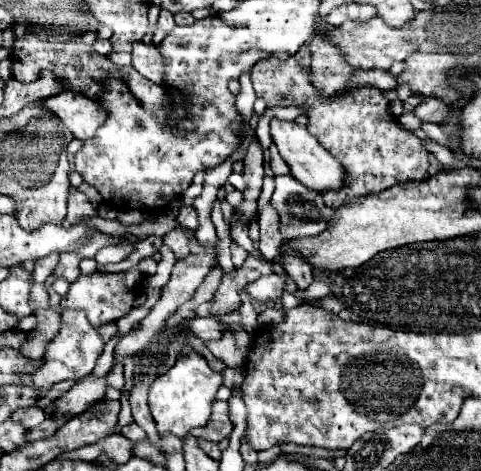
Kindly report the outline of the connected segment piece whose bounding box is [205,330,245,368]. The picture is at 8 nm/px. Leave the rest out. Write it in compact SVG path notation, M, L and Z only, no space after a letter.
M223 330L219 340L209 340L209 342L205 342L205 346L209 348L209 352L213 356L223 360L229 368L239 368L245 362L245 356L243 356L241 348L237 348L237 342L235 342L235 336L231 330Z

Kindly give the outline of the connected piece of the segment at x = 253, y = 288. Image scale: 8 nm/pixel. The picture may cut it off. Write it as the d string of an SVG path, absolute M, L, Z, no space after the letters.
M271 274L271 276L261 276L255 282L247 284L247 292L257 300L257 302L267 302L275 300L285 292L285 274Z

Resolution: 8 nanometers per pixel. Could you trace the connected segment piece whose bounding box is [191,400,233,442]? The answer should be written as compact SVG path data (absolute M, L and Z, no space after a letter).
M215 400L209 422L207 422L203 428L191 430L191 434L197 436L197 438L205 438L205 440L219 442L219 440L227 438L227 436L231 434L231 430L233 430L233 424L231 424L229 418L227 418L227 402Z

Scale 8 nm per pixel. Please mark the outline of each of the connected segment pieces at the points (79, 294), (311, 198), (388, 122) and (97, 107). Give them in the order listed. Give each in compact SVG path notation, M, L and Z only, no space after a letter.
M139 268L127 270L127 272L117 272L117 274L105 274L105 272L95 272L95 274L81 274L69 288L69 292L63 296L61 306L65 308L83 308L91 320L91 324L95 328L99 328L101 324L107 324L111 320L119 320L121 316L125 316L131 308L133 302L139 294L141 288L141 278L143 274L139 272Z
M289 174L275 176L275 192L271 204L279 212L281 234L285 240L307 238L299 234L317 236L327 230L333 218L333 210L323 204L319 192L311 192Z
M307 44L297 54L289 56L287 60L279 60L277 56L267 56L267 58L259 60L251 68L251 80L253 80L253 88L255 88L257 96L263 98L269 108L273 104L295 104L299 108L305 108L308 117L308 131L343 164L343 168L345 168L343 188L327 190L323 194L325 204L343 206L347 200L353 200L353 198L359 198L359 196L365 196L371 192L383 192L383 190L387 190L395 184L403 184L407 180L425 180L427 178L427 172L431 166L431 162L429 162L431 154L425 150L425 146L413 132L405 130L397 122L397 118L389 110L389 102L383 96L383 90L379 90L375 86L359 86L359 88L351 88L351 90L339 90L333 96L325 96L311 82L311 52L309 52Z
M73 90L51 96L45 106L53 110L79 140L89 140L91 136L95 136L97 128L103 126L103 120L107 120L107 112L103 112L99 100L93 100Z

